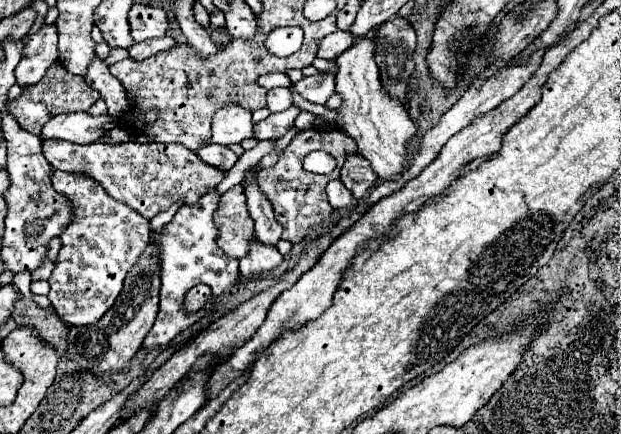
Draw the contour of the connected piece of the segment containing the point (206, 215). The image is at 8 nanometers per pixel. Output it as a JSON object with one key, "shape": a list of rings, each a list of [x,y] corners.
{"shape":[[[211,189],[207,195],[199,197],[199,201],[195,205],[181,205],[181,209],[175,213],[173,221],[165,225],[165,231],[159,237],[163,285],[161,285],[161,303],[159,303],[159,313],[157,313],[155,325],[143,341],[143,345],[149,349],[167,345],[183,329],[191,327],[201,317],[199,313],[187,313],[183,309],[185,293],[191,287],[205,283],[213,291],[211,299],[217,299],[221,293],[229,291],[239,279],[239,261],[227,257],[221,249],[217,249],[217,243],[215,243],[217,227],[213,223],[213,213],[217,209],[219,197],[221,195],[215,189]]]}

